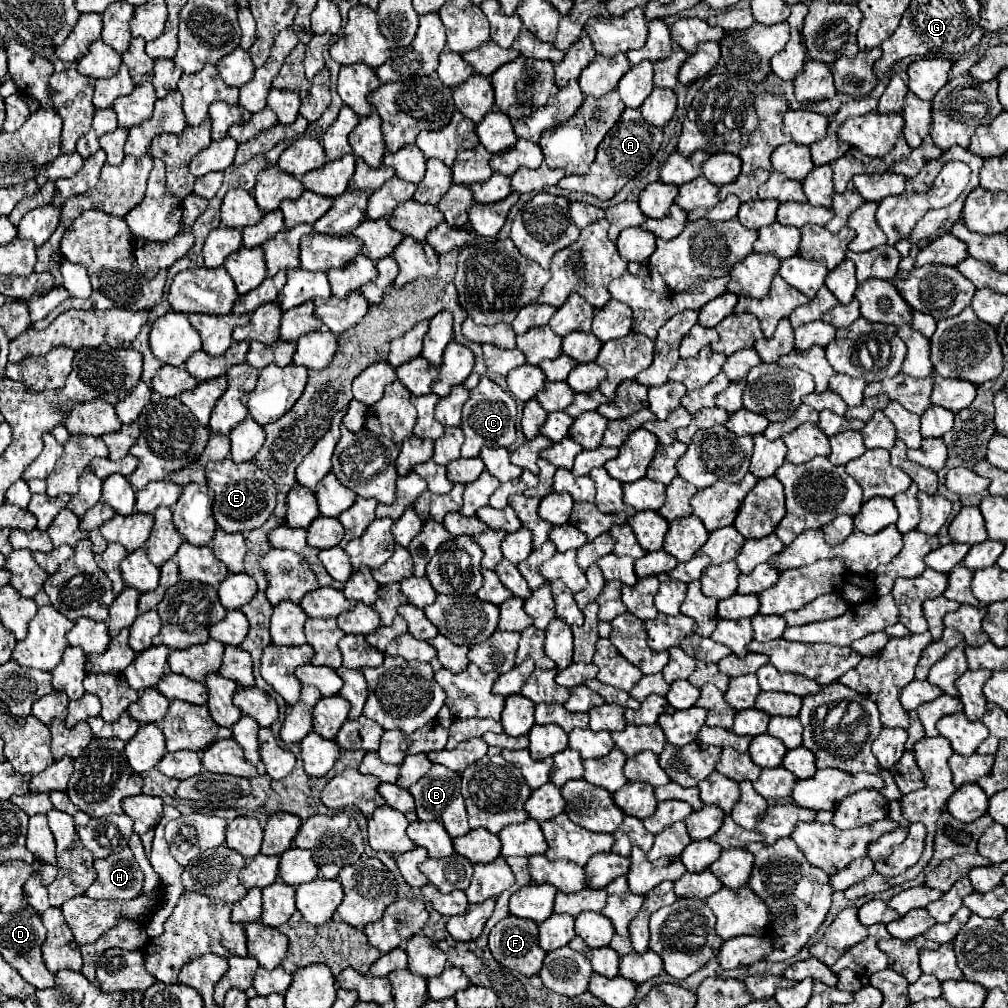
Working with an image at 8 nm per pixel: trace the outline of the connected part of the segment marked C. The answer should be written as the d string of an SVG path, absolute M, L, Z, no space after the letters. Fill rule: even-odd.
M480 378L480 384L470 390L470 398L464 404L462 412L462 430L464 430L464 444L462 456L474 458L480 454L484 446L488 448L508 448L516 440L516 402L514 398L496 386L490 378ZM504 444L504 446L496 446Z

